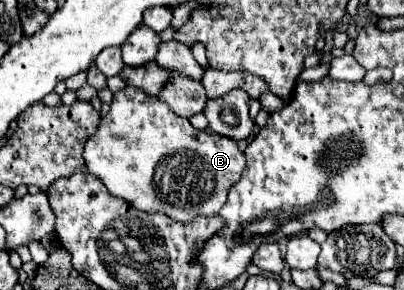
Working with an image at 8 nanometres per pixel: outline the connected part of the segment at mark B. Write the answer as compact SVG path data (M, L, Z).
M133 86L115 92L111 110L101 118L97 132L87 140L83 156L89 172L97 176L113 196L141 212L161 212L177 222L191 222L195 216L217 214L227 200L229 188L241 178L245 168L245 156L233 138L213 134L209 128L193 128L187 118L177 116L157 96L149 96Z

